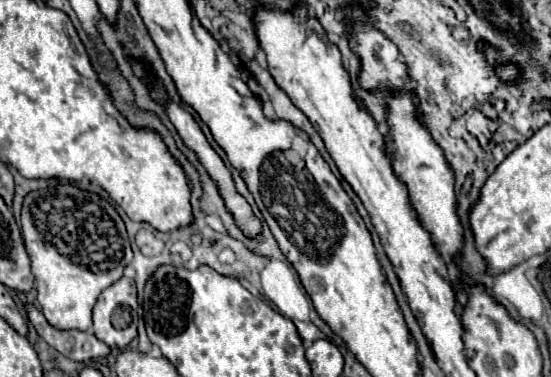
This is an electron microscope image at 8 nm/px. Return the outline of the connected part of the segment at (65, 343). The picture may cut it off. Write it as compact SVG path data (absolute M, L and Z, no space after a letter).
M26 305L26 311L28 311L30 323L36 327L38 335L44 337L44 341L48 345L52 345L56 351L60 351L68 359L74 359L74 361L100 359L100 357L110 353L108 345L104 345L100 339L96 339L94 333L78 331L78 329L62 331L62 329L52 327L36 307Z

